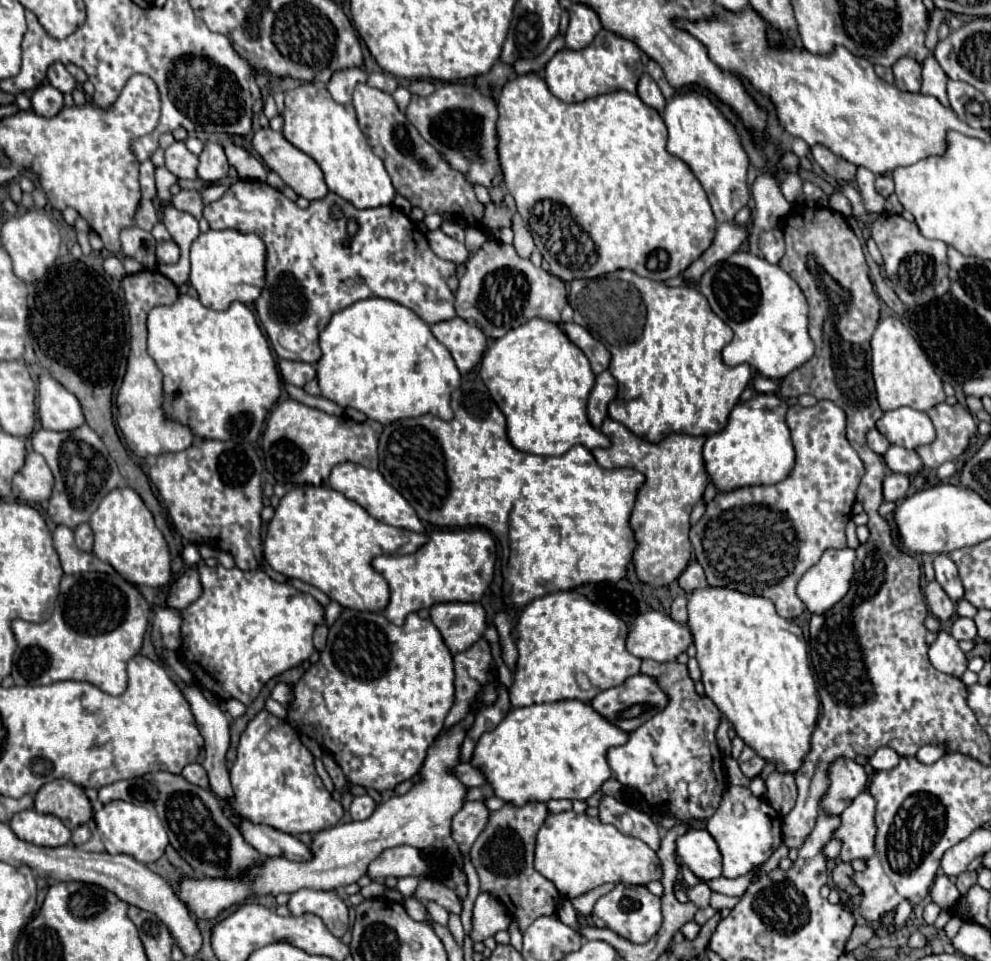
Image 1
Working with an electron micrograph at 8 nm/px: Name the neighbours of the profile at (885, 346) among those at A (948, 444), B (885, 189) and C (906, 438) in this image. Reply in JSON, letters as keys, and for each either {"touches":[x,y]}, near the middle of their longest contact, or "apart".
{"A":{"touches":[936,404]},"B":"apart","C":{"touches":[907,406]}}

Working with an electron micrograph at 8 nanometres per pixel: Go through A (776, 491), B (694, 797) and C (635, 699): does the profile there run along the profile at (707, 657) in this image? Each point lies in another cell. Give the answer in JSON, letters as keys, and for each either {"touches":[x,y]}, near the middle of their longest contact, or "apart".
{"A":{"touches":[756,595]},"B":{"touches":[714,704]},"C":"apart"}

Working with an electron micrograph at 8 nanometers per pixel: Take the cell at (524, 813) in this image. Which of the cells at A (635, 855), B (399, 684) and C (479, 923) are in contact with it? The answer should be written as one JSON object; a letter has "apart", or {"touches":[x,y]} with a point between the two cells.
{"A":{"touches":[534,858]},"B":"apart","C":{"touches":[499,902]}}

